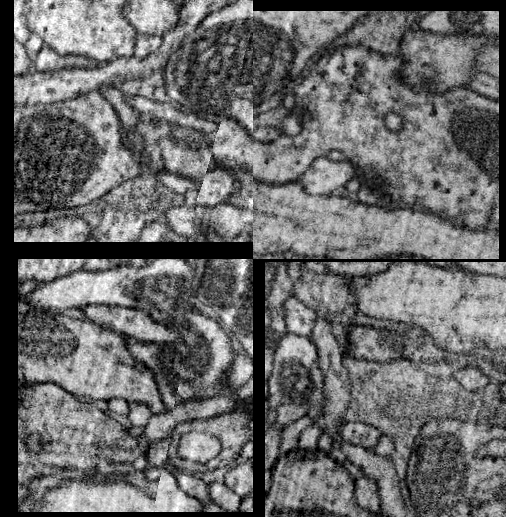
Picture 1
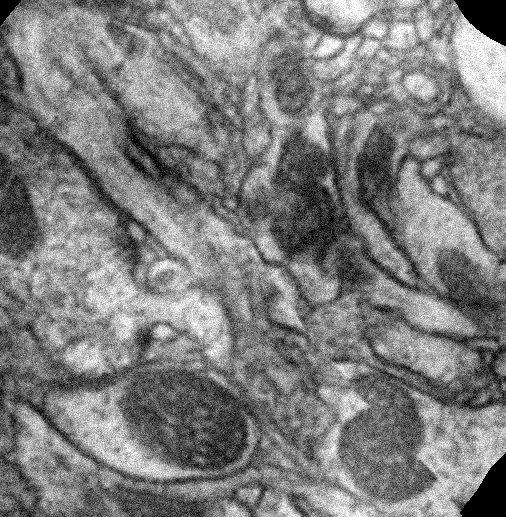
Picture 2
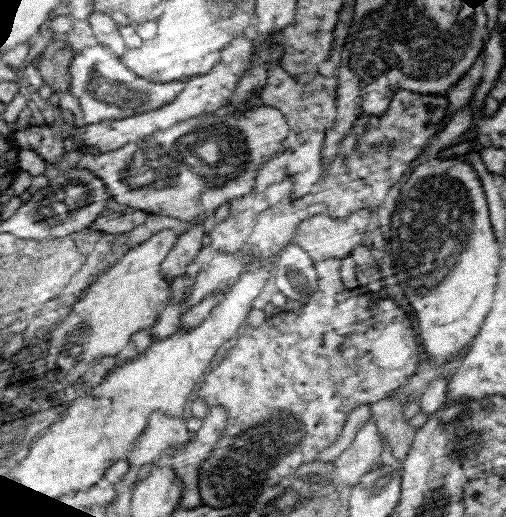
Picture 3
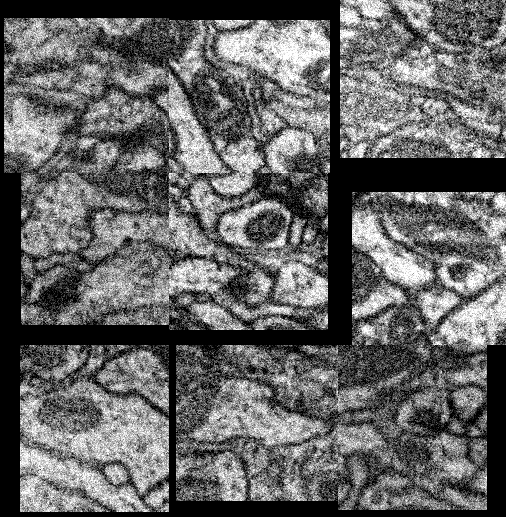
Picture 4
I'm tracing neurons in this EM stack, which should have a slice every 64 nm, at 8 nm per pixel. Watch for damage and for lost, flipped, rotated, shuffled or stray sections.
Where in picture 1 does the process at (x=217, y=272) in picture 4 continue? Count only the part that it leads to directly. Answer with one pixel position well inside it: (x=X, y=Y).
(x=211, y=189)

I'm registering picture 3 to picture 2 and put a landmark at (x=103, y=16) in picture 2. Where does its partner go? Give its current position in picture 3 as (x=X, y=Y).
(x=45, y=389)

